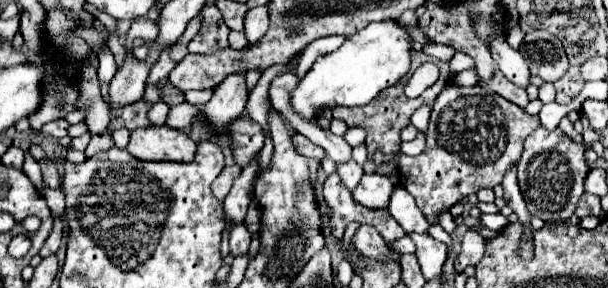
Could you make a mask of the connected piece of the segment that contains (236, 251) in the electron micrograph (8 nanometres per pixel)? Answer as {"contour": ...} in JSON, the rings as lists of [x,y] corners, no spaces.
{"contour":[[[238,224],[230,232],[230,254],[232,258],[244,256],[248,252],[248,246],[252,242],[252,234],[246,230],[244,224]]]}

